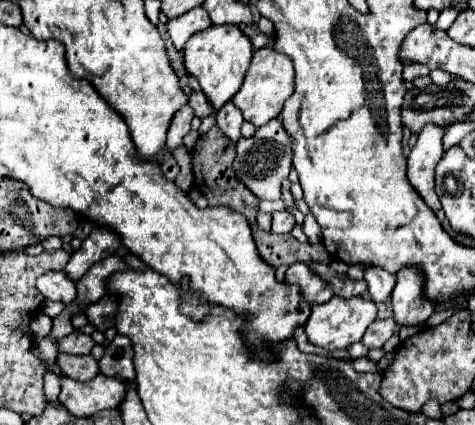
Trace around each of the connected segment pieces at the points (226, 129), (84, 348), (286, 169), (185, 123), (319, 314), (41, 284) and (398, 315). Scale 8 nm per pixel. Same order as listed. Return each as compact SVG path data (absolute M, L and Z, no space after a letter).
M228 101L218 113L216 113L216 125L222 129L222 133L232 141L232 143L236 143L242 135L240 135L240 125L242 125L242 113L240 113L240 109L236 109L234 105L232 105L232 101Z
M70 333L66 335L60 343L58 343L58 353L72 353L72 355L88 355L90 349L94 347L94 341L90 339L90 335L84 333Z
M272 119L268 125L260 127L254 137L250 139L240 139L236 143L236 159L234 167L238 167L238 177L248 185L248 189L258 197L258 199L282 199L280 187L282 181L288 177L292 169L292 139L288 133L284 133L284 127L280 125L280 119Z
M184 105L174 117L172 117L172 125L168 127L168 149L176 149L178 145L182 145L182 137L190 131L190 121L194 117L194 111L190 105Z
M334 295L328 303L322 305L312 305L312 315L306 321L306 335L308 339L318 345L324 347L328 351L336 351L336 349L346 349L348 345L352 345L354 341L360 341L364 331L368 329L368 325L376 319L376 303L370 301L368 297L338 297Z
M46 273L36 281L36 287L40 293L50 301L62 301L64 305L70 305L76 299L76 285L64 277L64 273Z
M402 267L396 273L398 281L392 291L394 319L398 325L418 325L424 323L432 313L434 305L424 297L424 273L414 267Z

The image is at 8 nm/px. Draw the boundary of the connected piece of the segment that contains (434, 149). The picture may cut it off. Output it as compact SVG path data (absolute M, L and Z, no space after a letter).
M426 125L408 157L408 181L434 213L442 209L434 191L434 169L442 159L442 135L444 127Z

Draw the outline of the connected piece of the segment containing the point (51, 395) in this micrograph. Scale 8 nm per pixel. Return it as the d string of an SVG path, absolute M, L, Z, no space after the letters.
M46 373L46 383L44 383L44 391L46 391L46 399L50 401L50 403L54 403L54 401L58 401L58 393L60 393L60 379L54 375L54 373Z

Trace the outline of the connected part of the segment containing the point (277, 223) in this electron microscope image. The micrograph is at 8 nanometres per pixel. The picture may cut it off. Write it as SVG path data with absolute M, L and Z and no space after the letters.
M288 211L274 213L272 217L274 217L274 221L272 221L272 231L274 233L290 233L294 229L294 225L296 225L294 215L288 213Z

